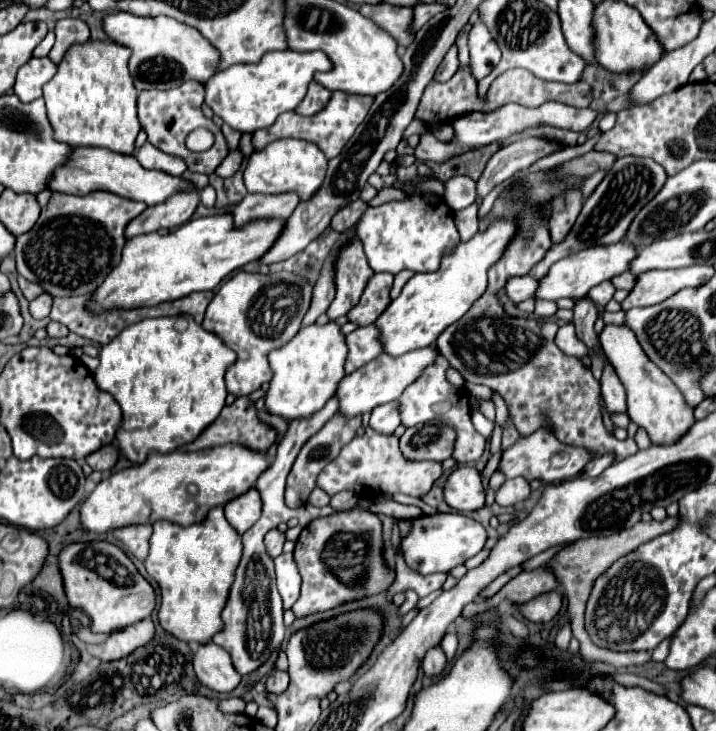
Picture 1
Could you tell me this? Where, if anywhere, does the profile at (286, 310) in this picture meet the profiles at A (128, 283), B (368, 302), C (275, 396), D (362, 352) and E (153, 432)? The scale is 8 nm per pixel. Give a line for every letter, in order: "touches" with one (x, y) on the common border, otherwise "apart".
A: touches (231, 274)
B: apart
C: touches (278, 348)
D: apart
E: touches (225, 346)

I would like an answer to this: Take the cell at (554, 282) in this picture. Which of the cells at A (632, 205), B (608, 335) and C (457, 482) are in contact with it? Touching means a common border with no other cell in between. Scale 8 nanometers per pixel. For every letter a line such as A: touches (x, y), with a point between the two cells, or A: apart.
A: touches (579, 250)
B: apart
C: apart

